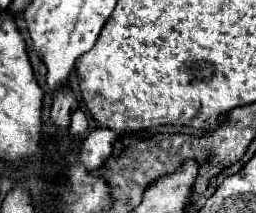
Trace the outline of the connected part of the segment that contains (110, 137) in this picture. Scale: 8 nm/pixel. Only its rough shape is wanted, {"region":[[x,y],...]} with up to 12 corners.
{"region":[[96,128],[80,148],[78,162],[98,170],[112,152],[116,132]]}

